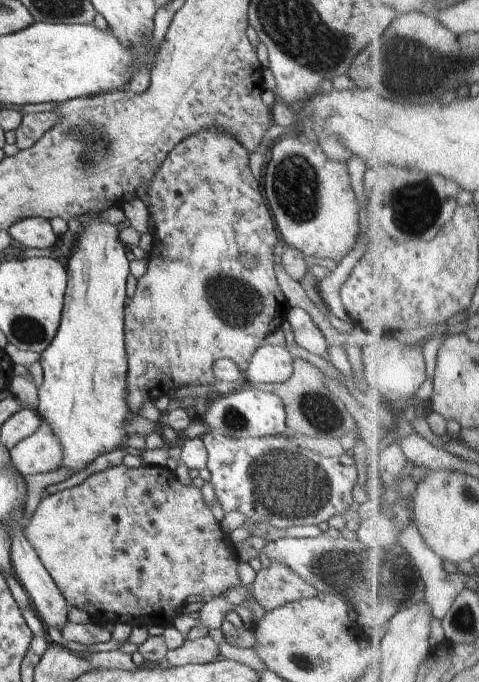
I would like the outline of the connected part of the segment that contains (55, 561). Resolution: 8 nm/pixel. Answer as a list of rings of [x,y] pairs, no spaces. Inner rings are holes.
[[[124,464],[112,466],[112,468],[102,472],[92,474],[78,486],[67,488],[42,499],[32,519],[26,521],[24,536],[28,538],[32,548],[36,550],[40,562],[50,574],[52,581],[64,596],[67,604],[84,610],[93,621],[101,624],[128,623],[131,626],[142,624],[142,626],[148,626],[152,630],[161,630],[172,625],[175,615],[181,612],[179,609],[187,604],[185,601],[188,596],[200,595],[205,597],[206,600],[210,600],[222,597],[226,590],[230,590],[234,586],[242,586],[240,580],[238,580],[238,564],[240,564],[240,561],[235,545],[214,518],[212,510],[208,508],[203,500],[200,489],[196,486],[182,484],[177,480],[175,472],[168,470],[167,467],[143,465],[140,468],[128,468]]]

